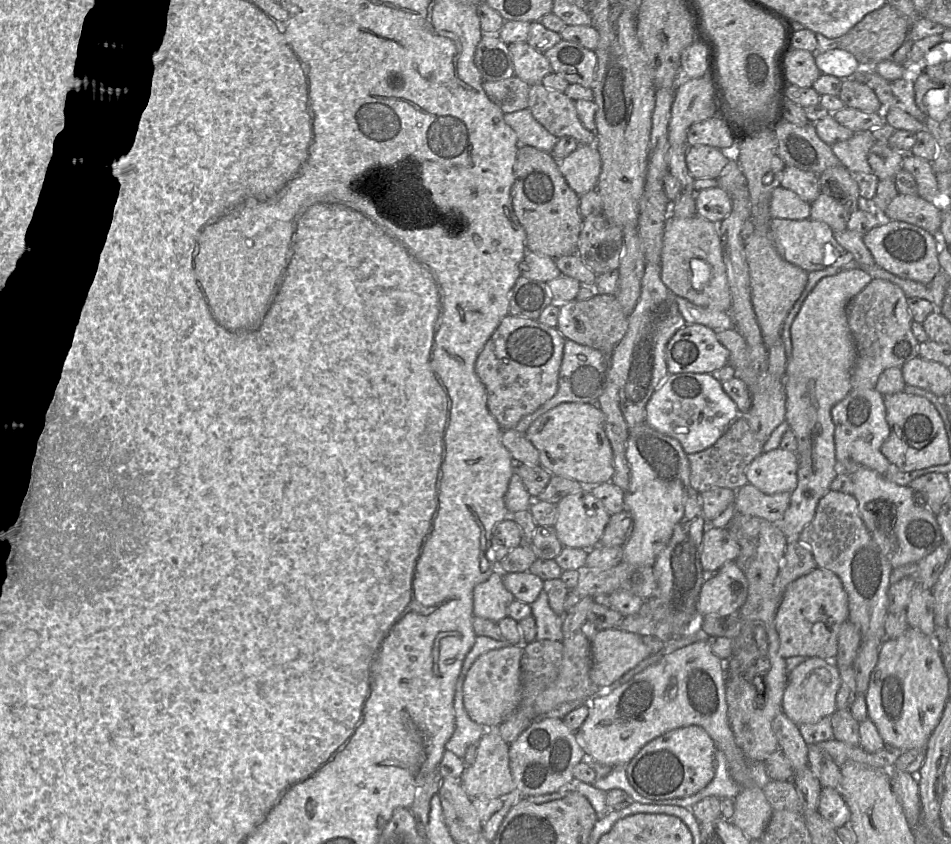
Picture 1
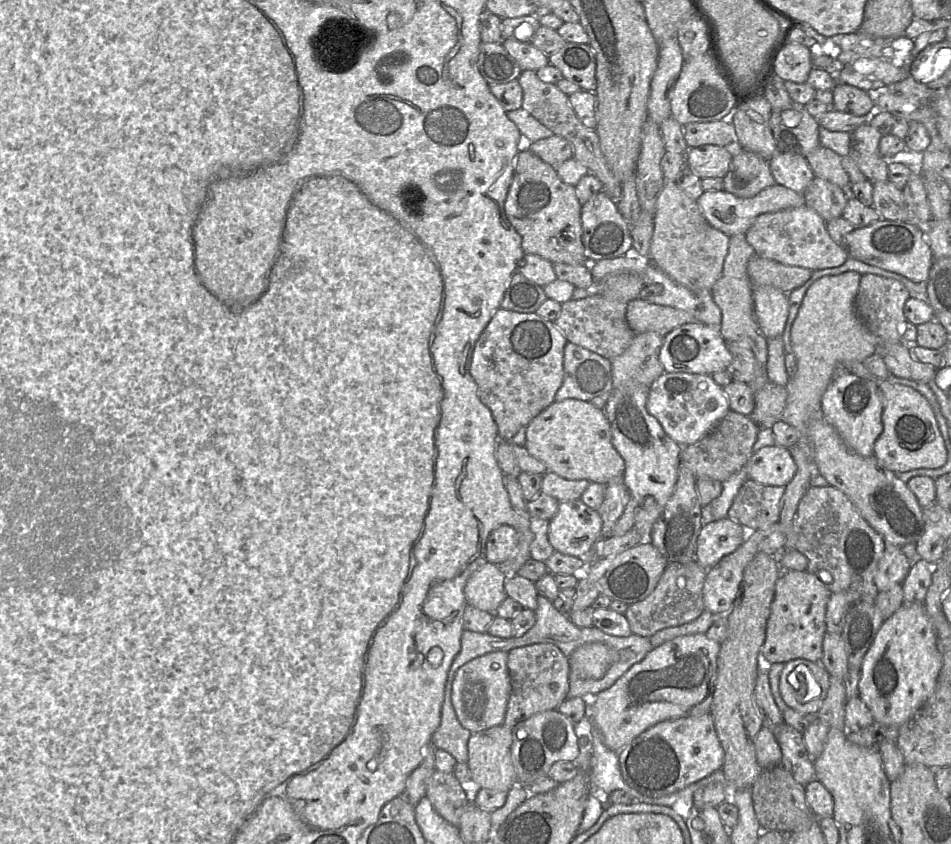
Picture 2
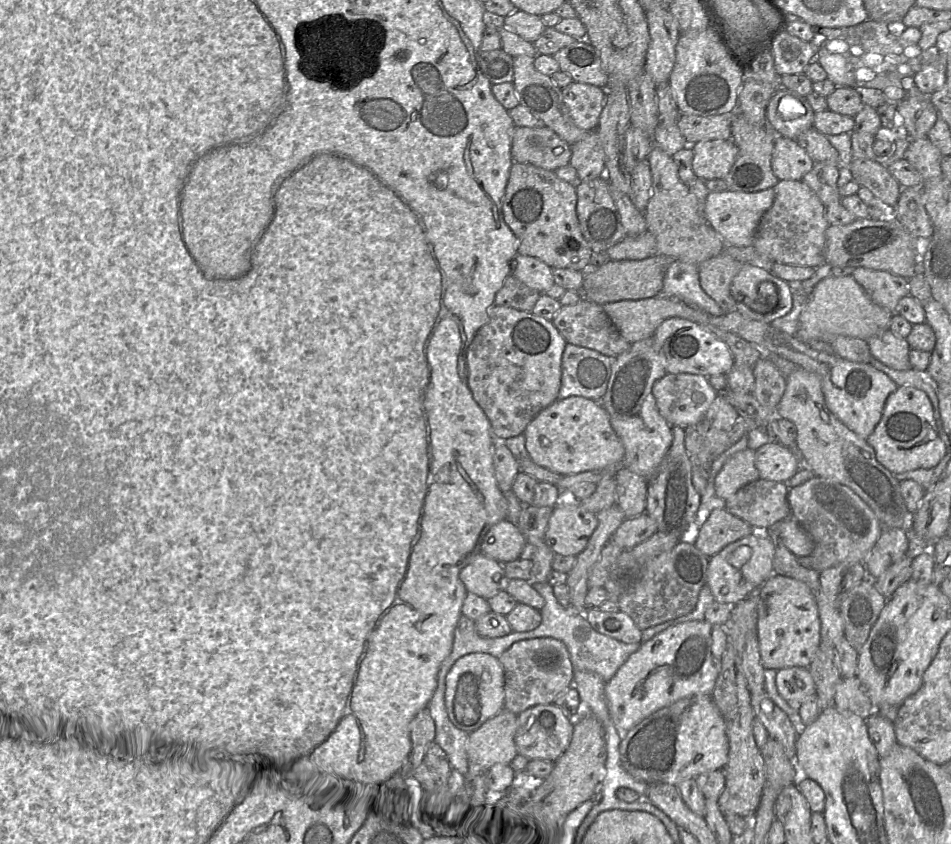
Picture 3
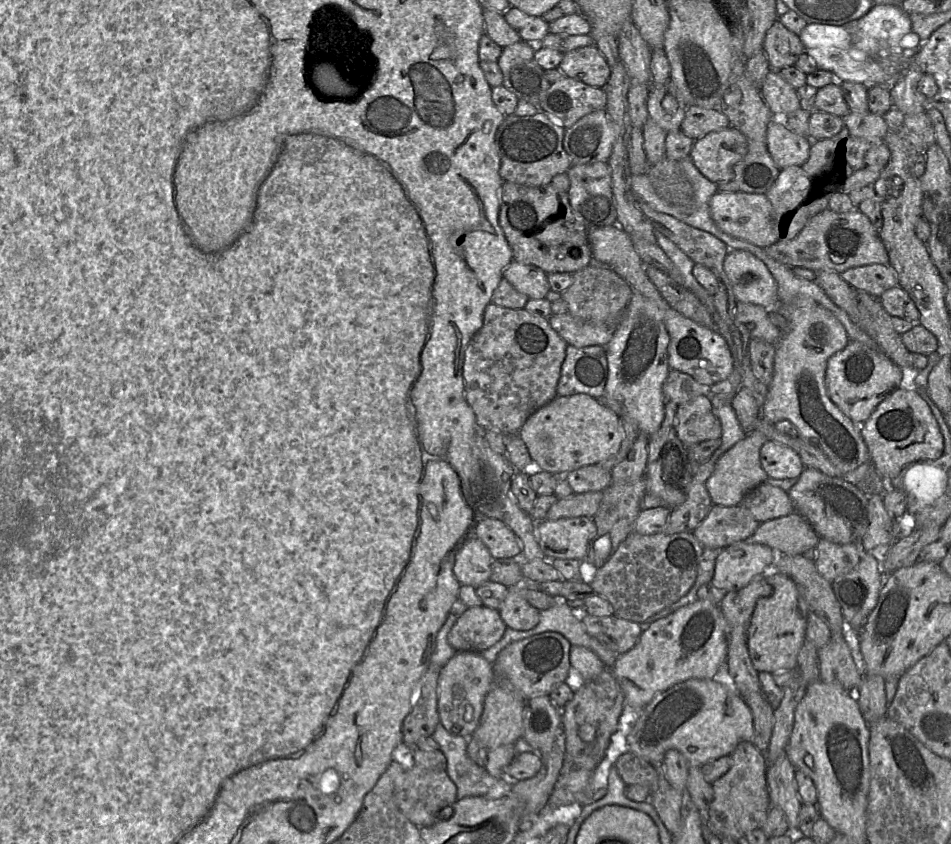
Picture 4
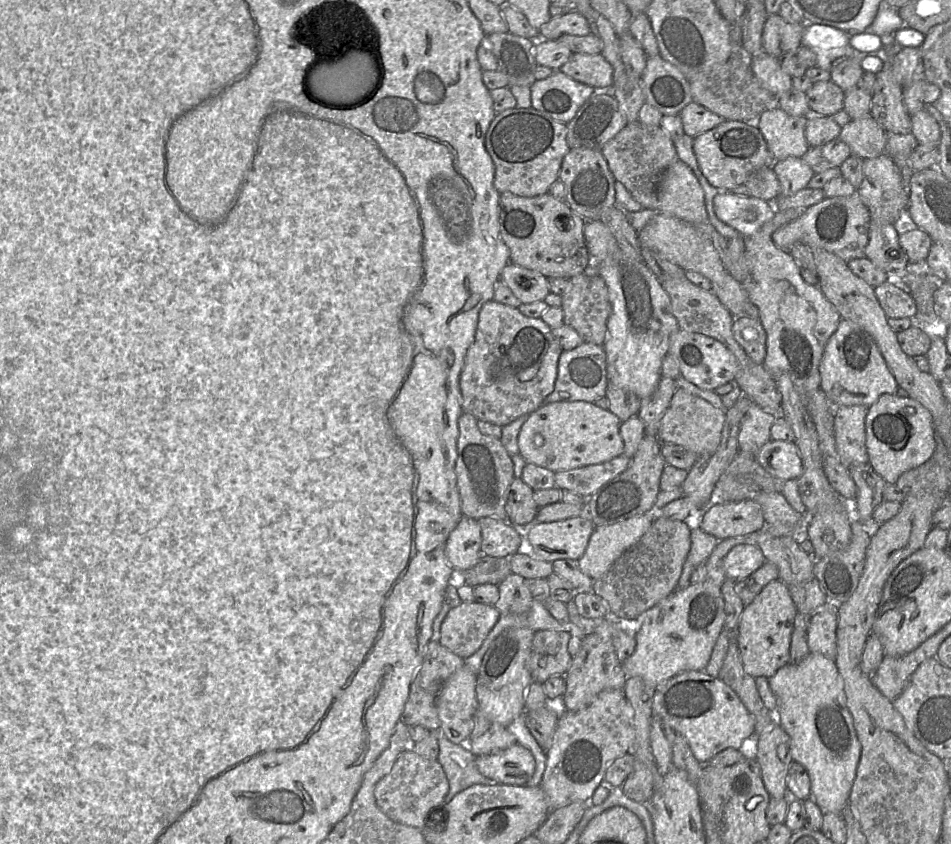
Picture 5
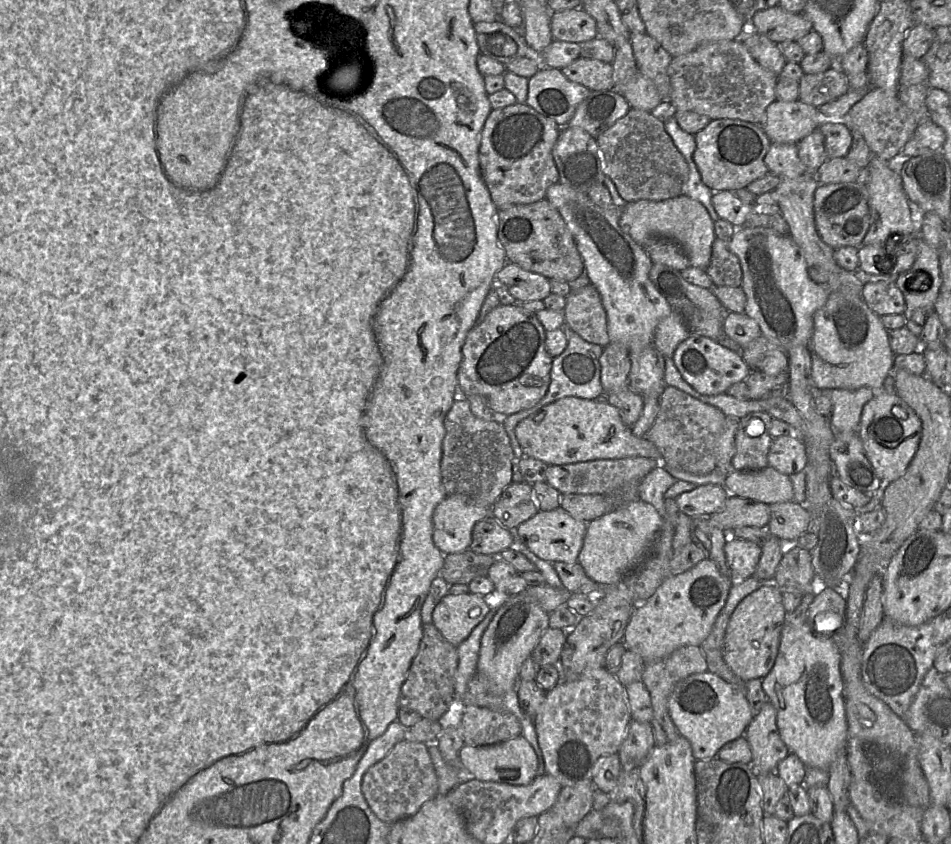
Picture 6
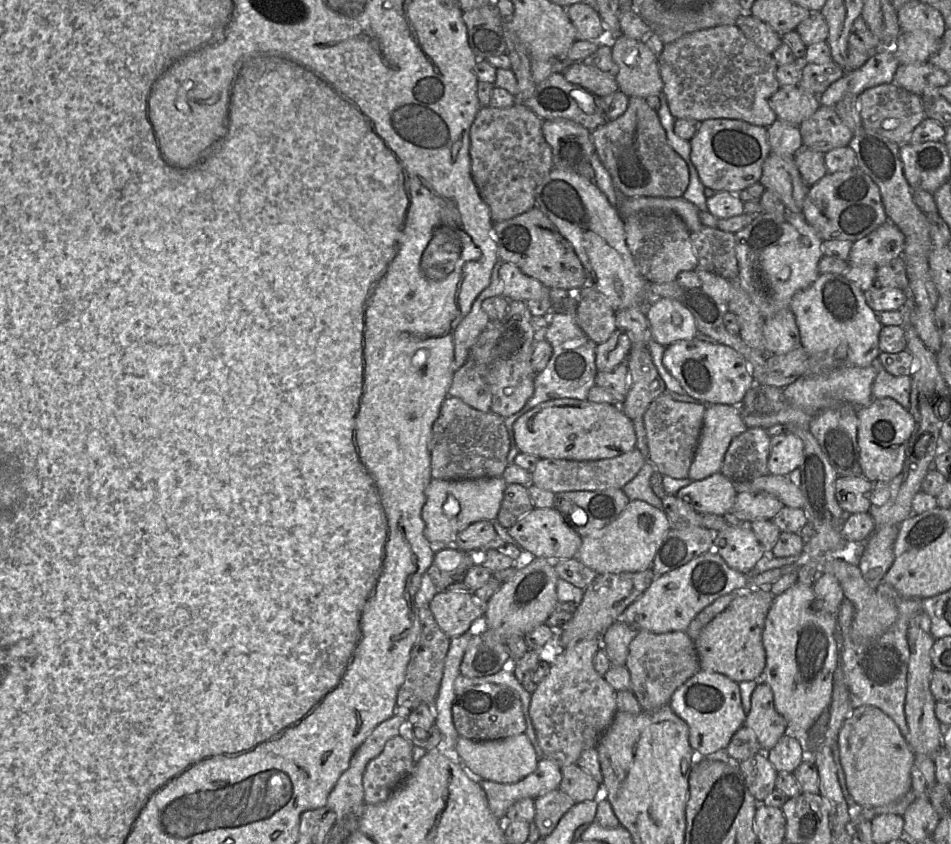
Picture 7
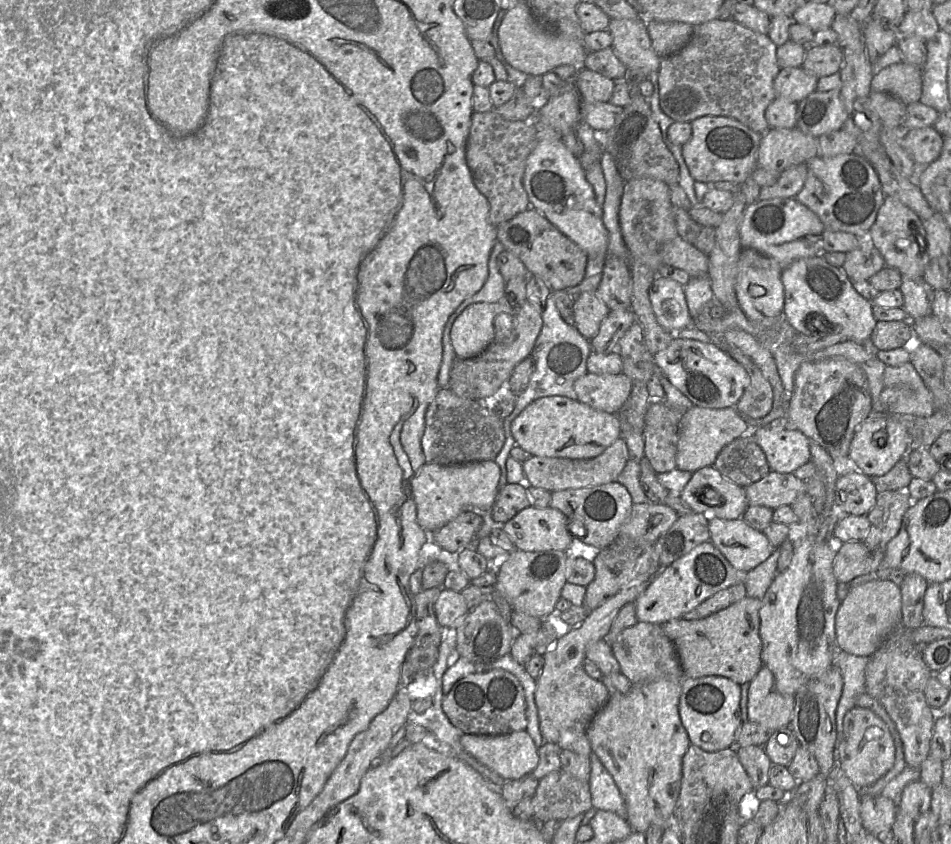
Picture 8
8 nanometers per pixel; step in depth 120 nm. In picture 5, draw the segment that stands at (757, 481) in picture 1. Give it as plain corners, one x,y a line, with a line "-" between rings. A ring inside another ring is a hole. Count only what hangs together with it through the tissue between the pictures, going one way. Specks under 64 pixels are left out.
769,440
757,455
759,464
774,479
798,479
803,473
803,460
795,442

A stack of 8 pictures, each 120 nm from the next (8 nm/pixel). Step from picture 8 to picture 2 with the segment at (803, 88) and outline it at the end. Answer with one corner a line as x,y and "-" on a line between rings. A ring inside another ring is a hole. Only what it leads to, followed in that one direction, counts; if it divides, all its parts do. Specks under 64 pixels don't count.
778,151
769,160
769,167
777,184
803,193
816,177
806,157

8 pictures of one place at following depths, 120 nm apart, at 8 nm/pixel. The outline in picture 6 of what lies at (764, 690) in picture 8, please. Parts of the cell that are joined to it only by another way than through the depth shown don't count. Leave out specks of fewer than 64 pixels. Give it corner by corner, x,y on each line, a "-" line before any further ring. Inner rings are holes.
770,701
765,702
748,725
745,737
751,747
753,773
776,773
780,761
789,750
783,742
777,722
776,710

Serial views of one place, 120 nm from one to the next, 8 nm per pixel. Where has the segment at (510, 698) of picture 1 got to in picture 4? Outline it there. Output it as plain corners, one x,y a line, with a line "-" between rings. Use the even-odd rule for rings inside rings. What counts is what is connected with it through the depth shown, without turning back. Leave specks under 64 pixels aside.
457,652
441,669
437,688
440,723
451,734
470,738
477,729
487,693
495,683
493,665
480,652

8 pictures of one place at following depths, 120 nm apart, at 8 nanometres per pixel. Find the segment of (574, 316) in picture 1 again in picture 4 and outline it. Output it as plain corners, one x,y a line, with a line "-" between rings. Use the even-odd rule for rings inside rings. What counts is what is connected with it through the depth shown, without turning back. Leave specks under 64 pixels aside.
570,313
551,315
549,324
567,343
577,348
586,346
606,347
613,336
614,327
605,324
585,322

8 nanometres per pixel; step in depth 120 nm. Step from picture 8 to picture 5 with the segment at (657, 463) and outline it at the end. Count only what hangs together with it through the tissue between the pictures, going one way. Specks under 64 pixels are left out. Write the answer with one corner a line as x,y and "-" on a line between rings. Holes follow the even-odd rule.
677,388
668,409
661,419
657,438
662,444
684,446
700,457
716,451
721,442
725,420
726,413
723,410
703,398

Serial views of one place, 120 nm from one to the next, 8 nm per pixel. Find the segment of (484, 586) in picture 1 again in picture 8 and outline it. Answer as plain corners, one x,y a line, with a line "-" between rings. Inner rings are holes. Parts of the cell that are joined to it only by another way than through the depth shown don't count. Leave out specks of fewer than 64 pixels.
493,460
449,466
426,462
410,484
418,524
431,534
466,510
492,510
499,493
499,480
500,468

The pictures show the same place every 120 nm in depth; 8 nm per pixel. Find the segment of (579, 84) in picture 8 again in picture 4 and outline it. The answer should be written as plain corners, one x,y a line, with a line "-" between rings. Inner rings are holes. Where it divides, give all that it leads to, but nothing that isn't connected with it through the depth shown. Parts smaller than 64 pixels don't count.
594,43
563,53
557,68
564,76
598,88
603,88
610,76
610,66

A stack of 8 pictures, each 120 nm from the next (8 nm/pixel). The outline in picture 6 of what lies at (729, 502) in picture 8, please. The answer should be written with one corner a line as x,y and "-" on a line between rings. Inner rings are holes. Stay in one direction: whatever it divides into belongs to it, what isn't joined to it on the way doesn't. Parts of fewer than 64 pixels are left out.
707,484
682,493
675,502
679,511
689,517
708,517
724,508
728,495
724,486

